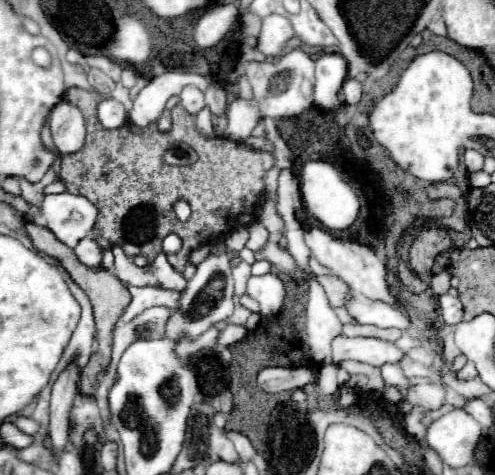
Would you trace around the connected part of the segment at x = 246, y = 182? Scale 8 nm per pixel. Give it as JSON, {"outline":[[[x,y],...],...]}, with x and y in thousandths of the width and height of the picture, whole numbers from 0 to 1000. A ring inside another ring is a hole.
{"outline":[[[145,183],[133,192],[133,213],[170,238],[174,301],[158,322],[125,331],[121,377],[141,406],[166,411],[198,432],[206,520],[238,512],[259,537],[291,537],[299,549],[311,549],[315,537],[327,533],[327,503],[352,486],[372,507],[372,520],[339,537],[339,554],[368,575],[380,537],[396,520],[453,503],[453,495],[481,474],[477,461],[485,453],[521,453],[537,398],[533,368],[554,352],[545,322],[509,318],[457,288],[412,288],[396,276],[396,246],[364,221],[347,229],[347,272],[327,280],[315,272],[315,259],[291,272],[267,259],[226,276],[206,272],[194,246],[194,221],[202,217],[194,192]],[[364,301],[384,305],[400,322],[392,347],[352,352],[331,339],[331,322]],[[364,419],[380,423],[388,440],[380,465],[364,465],[347,444]],[[448,440],[461,444],[461,457],[444,453]]]}

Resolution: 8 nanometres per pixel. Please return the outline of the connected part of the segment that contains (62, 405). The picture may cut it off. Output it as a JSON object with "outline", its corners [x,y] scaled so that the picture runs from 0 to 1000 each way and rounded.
{"outline":[[[154,756],[117,789],[105,811],[105,840],[101,840],[101,928],[105,949],[125,954],[129,937],[137,933],[137,882],[145,844],[154,836],[154,811],[162,798],[162,773]]]}

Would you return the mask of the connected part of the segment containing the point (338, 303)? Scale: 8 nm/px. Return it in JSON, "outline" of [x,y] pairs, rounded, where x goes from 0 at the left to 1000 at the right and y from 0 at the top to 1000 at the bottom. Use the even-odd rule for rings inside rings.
{"outline":[[[638,579],[638,592],[655,604],[663,634],[671,646],[691,646],[699,629],[699,600],[675,579]]]}

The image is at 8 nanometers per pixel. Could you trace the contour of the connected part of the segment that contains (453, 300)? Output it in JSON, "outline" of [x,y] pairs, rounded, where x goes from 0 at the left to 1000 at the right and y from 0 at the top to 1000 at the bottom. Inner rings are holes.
{"outline":[[[909,617],[889,621],[889,663],[897,672],[897,684],[921,684],[933,676],[933,642],[925,625],[913,625]]]}

